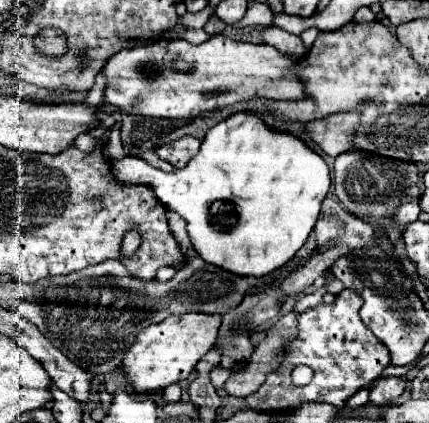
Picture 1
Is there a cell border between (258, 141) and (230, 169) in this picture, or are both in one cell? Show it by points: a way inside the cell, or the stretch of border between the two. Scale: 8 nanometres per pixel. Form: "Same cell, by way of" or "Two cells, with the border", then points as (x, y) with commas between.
Same cell, by way of (243, 152)

